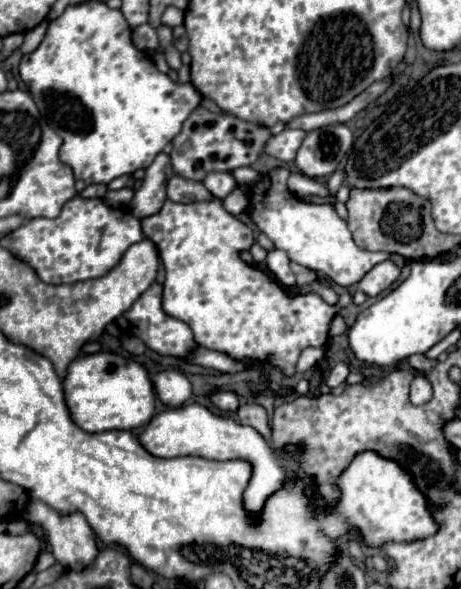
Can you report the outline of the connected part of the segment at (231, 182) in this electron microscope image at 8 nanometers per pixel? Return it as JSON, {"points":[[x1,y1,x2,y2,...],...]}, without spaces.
{"points":[[209,172,203,178,203,186,217,198,225,198,227,194,231,194,237,188,235,178,229,172]]}

